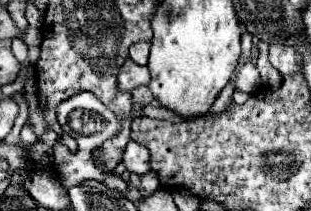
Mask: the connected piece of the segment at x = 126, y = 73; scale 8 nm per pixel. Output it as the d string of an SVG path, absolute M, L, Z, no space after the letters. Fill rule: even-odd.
M126 60L120 68L120 74L118 74L118 88L124 90L124 92L130 92L138 86L146 86L150 82L150 72L146 66L138 66L130 60Z

